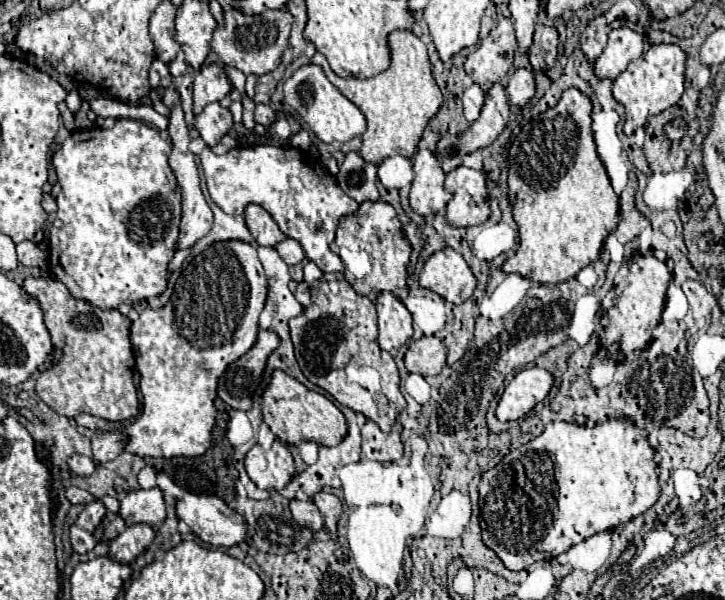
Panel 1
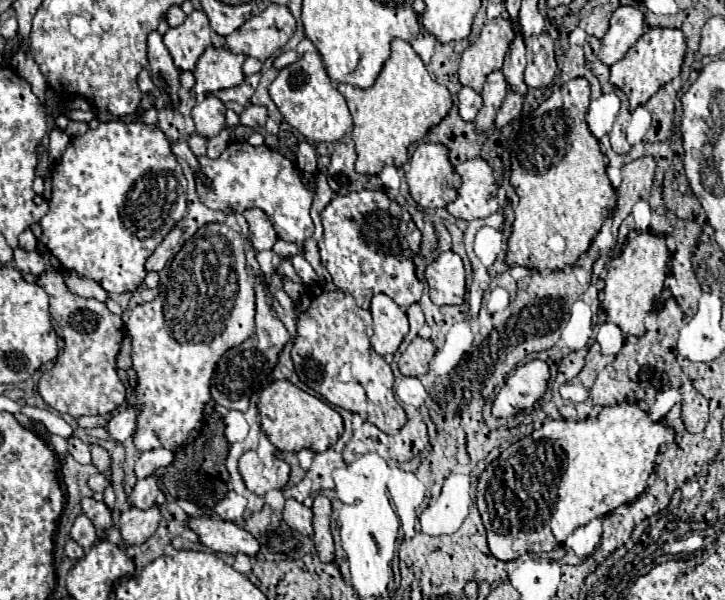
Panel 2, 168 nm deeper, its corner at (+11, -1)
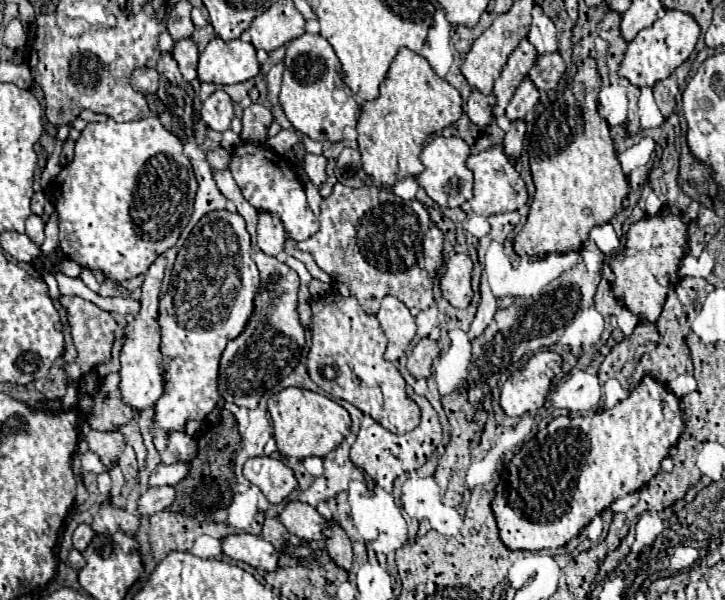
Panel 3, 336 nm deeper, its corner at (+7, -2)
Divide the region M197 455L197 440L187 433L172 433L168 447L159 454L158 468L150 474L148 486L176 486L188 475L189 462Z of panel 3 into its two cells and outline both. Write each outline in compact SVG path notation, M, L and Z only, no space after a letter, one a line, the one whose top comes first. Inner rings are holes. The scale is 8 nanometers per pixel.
M172 433L168 447L159 454L160 463L170 466L189 463L197 455L197 440L187 433Z
M176 463L170 466L158 464L158 468L150 474L148 486L150 488L160 488L162 486L176 486L188 475L189 463Z

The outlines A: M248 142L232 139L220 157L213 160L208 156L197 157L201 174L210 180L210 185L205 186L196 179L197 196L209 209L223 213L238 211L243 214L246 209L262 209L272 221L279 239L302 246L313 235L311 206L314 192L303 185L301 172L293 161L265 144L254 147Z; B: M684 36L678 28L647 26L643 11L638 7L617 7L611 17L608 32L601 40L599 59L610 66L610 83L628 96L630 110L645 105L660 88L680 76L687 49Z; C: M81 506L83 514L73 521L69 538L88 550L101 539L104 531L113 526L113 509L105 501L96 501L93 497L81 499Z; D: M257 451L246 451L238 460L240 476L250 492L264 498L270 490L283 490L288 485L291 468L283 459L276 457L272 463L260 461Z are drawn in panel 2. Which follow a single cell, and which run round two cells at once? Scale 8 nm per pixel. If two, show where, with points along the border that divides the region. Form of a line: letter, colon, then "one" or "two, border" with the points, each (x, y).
A: one
B: two, border (647, 26), (635, 43), (610, 66)
C: two, border (83, 514), (86, 515), (100, 536)
D: one

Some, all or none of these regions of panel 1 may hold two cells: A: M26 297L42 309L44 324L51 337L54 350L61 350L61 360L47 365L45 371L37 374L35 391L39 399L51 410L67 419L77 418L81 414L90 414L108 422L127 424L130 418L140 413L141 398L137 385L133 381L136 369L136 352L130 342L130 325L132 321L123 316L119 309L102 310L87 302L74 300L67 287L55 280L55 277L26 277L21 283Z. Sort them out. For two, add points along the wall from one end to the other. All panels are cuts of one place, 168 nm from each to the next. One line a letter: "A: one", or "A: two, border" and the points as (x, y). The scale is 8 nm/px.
A: one

